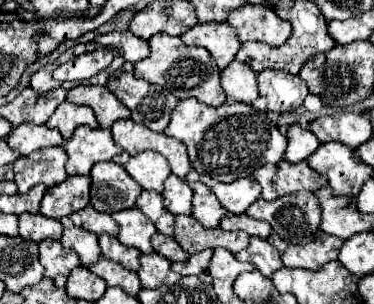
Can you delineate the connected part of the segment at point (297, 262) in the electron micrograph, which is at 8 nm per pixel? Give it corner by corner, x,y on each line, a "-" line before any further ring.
319,234
315,242
305,246
289,246
283,252
283,264
287,268
303,268
303,270
319,270
319,266
325,266
331,260
337,260
339,250
343,246
341,238
335,238
331,234

